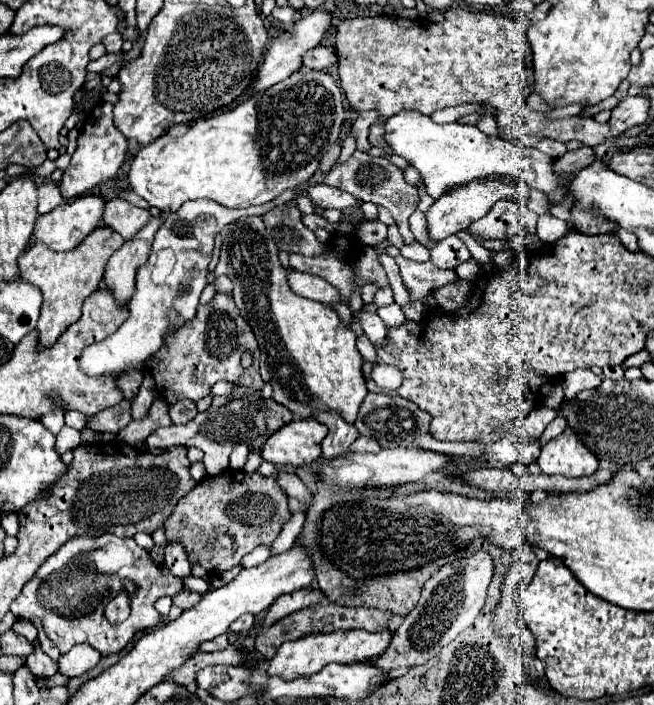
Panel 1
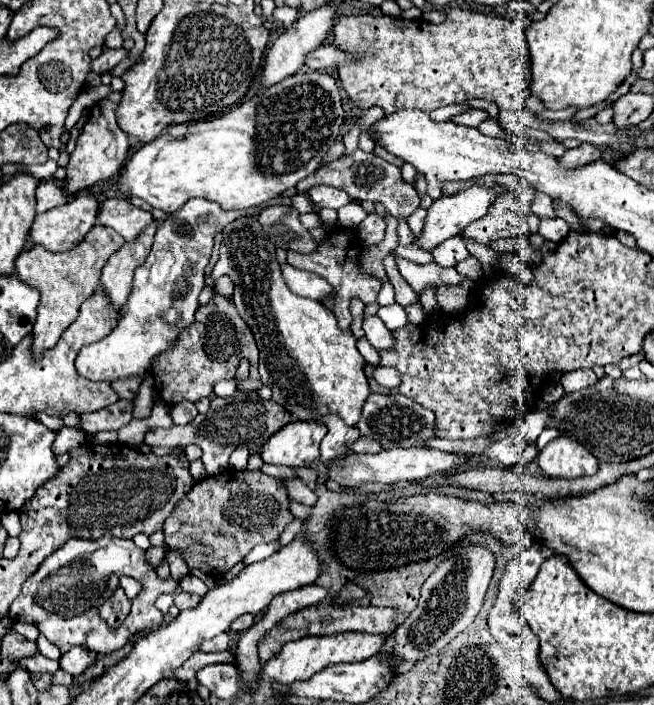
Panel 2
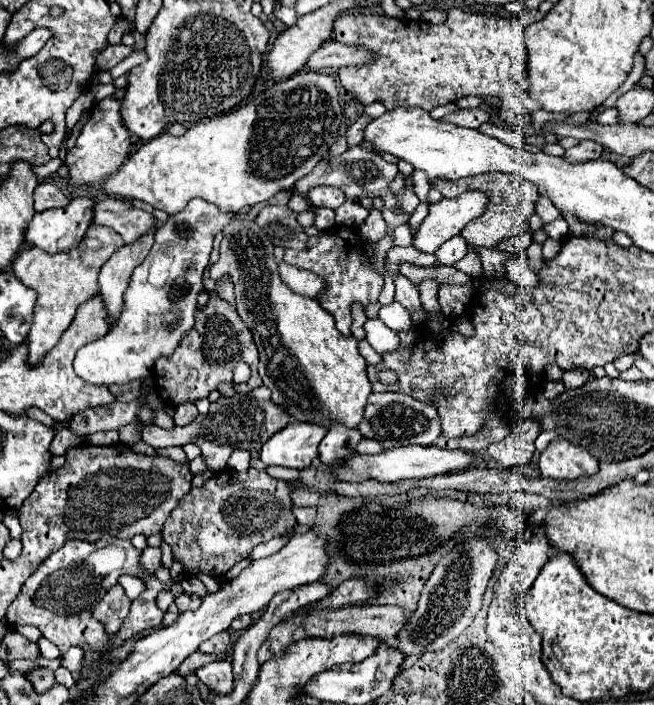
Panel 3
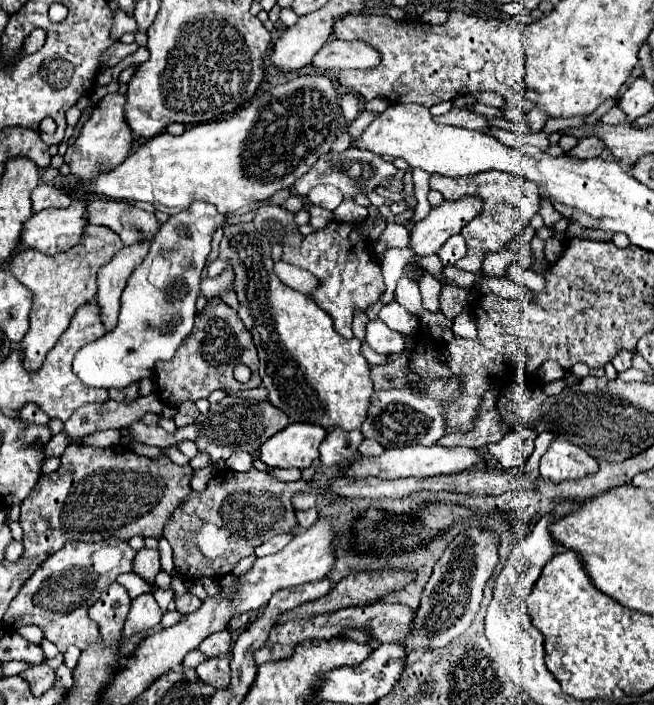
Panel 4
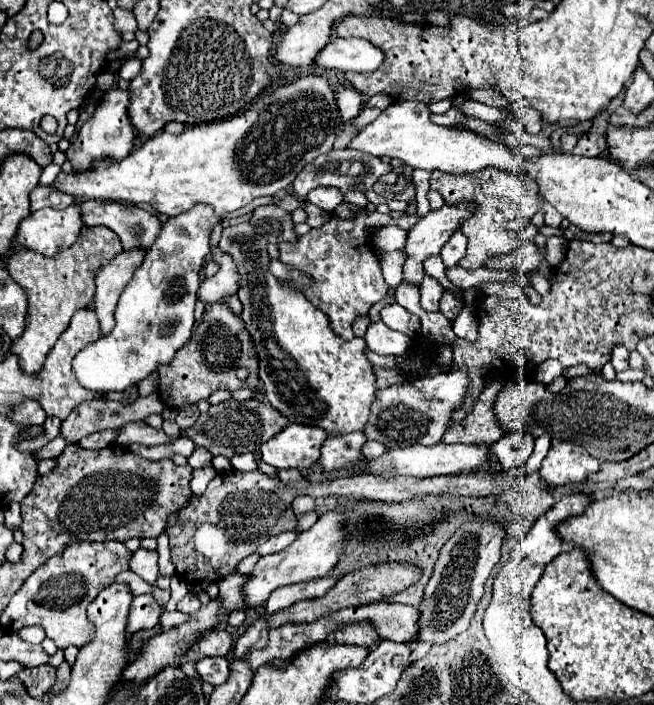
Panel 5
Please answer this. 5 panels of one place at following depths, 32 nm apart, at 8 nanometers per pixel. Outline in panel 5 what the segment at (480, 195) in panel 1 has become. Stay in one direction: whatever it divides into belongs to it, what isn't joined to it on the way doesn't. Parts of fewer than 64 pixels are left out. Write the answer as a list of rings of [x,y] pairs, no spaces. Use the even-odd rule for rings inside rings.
[[[444,204],[440,210],[424,216],[412,230],[408,230],[408,240],[404,246],[406,262],[404,262],[404,282],[420,286],[424,280],[424,260],[442,250],[448,238],[460,228],[460,224],[470,216],[472,206]]]

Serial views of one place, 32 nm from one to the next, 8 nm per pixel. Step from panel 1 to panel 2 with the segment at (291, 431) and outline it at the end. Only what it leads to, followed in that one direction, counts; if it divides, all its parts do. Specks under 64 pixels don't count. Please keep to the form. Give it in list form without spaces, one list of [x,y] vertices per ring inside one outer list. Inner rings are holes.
[[[290,422],[262,446],[260,456],[266,464],[304,468],[320,456],[318,446],[324,436],[326,426],[318,422]]]

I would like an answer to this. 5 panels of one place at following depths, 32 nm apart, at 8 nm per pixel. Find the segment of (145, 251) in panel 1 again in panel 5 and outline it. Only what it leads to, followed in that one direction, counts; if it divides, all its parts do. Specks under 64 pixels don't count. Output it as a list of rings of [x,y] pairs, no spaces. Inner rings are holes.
[[[144,250],[120,252],[116,260],[112,260],[96,274],[96,294],[92,308],[98,316],[102,336],[106,336],[114,328],[114,308],[120,298],[120,292],[132,280],[136,268],[140,268],[144,254]]]

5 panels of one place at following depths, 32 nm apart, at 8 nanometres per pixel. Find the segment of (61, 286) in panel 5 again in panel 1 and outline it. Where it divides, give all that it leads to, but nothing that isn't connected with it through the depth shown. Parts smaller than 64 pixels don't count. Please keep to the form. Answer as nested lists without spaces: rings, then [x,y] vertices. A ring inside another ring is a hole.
[[[100,226],[82,240],[74,250],[68,252],[52,252],[44,244],[36,242],[18,258],[20,278],[32,286],[42,290],[42,308],[38,318],[38,348],[50,348],[60,334],[80,318],[82,302],[100,288],[100,276],[104,272],[104,264],[108,258],[124,244],[124,238],[118,236],[112,228]]]

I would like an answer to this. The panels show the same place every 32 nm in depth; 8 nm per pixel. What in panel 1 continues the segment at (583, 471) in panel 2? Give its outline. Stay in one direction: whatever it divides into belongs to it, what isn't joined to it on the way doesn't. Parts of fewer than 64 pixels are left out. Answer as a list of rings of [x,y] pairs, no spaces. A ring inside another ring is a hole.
[[[556,436],[542,448],[538,466],[544,474],[580,478],[598,470],[598,458],[576,436]]]

